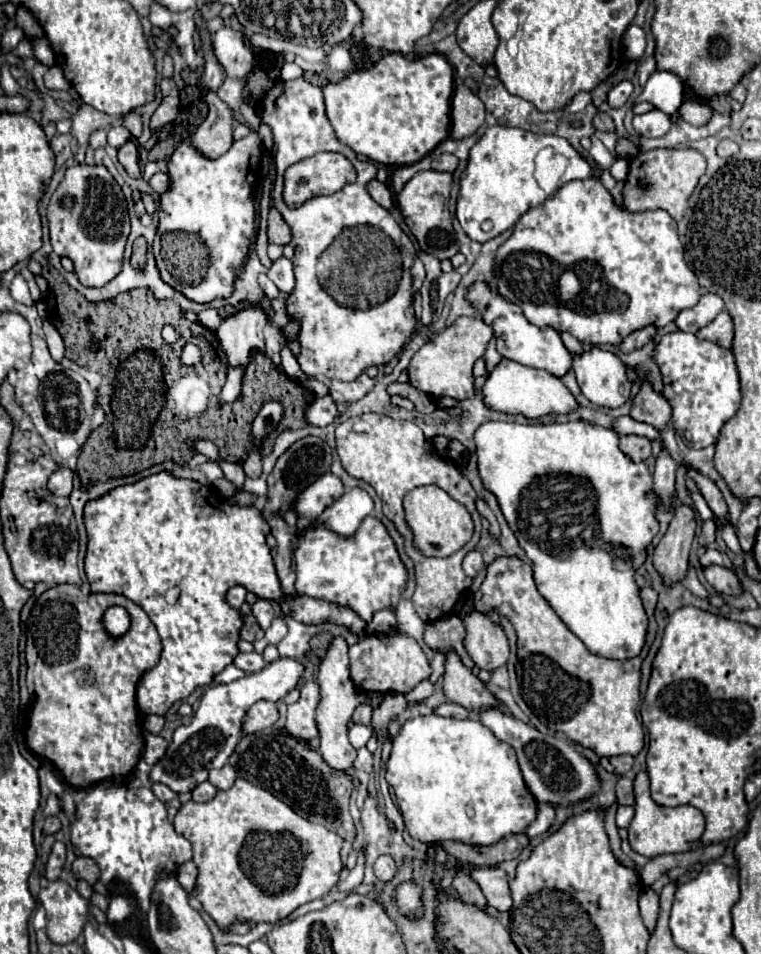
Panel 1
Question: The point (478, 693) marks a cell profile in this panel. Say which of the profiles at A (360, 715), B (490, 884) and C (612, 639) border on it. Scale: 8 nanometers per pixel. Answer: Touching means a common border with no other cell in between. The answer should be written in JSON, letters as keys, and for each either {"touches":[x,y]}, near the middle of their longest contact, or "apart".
{"A":"apart","B":"apart","C":"apart"}

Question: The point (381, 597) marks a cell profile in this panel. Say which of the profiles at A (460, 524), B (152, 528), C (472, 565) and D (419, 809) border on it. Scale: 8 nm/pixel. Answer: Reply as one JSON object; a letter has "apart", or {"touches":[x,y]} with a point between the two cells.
{"A":"apart","B":{"touches":[333,604]},"C":"apart","D":"apart"}

